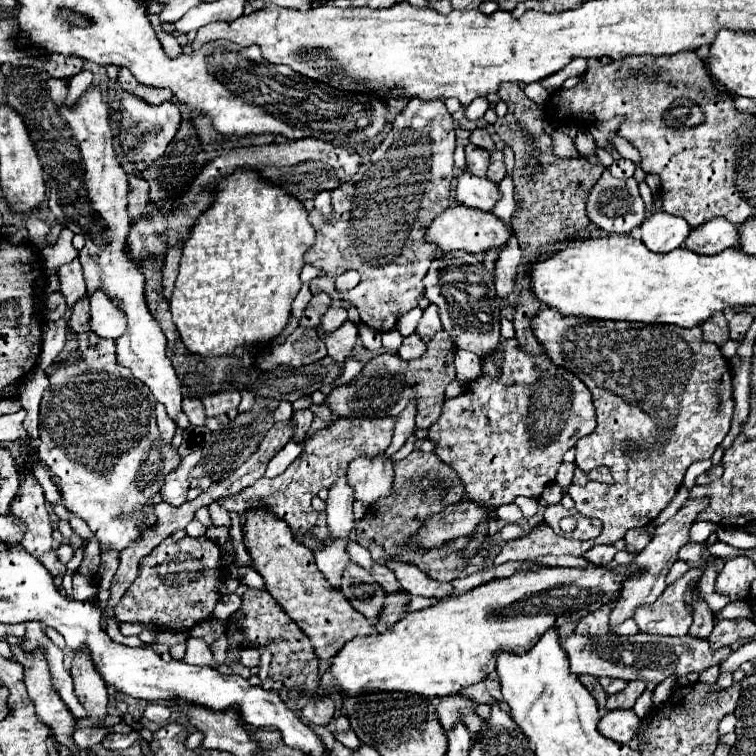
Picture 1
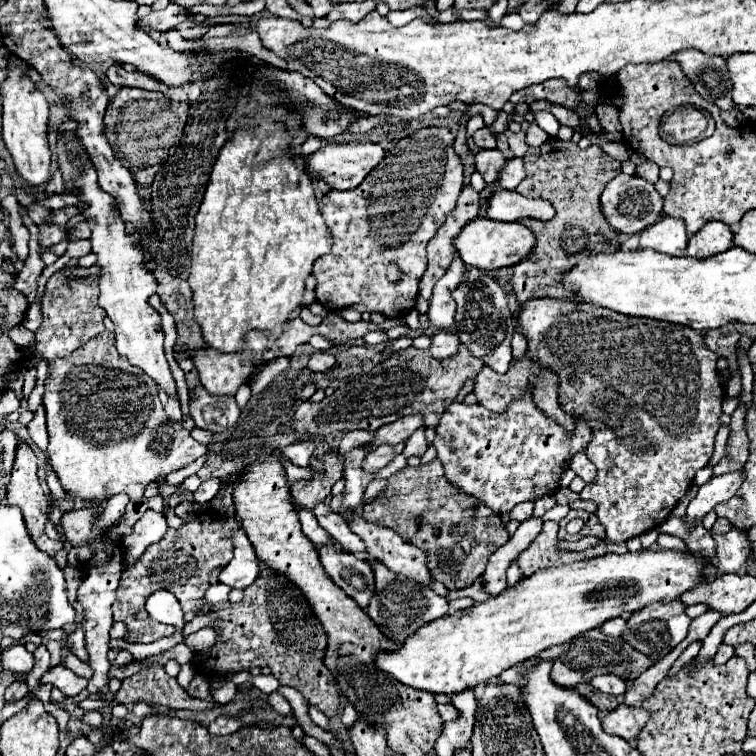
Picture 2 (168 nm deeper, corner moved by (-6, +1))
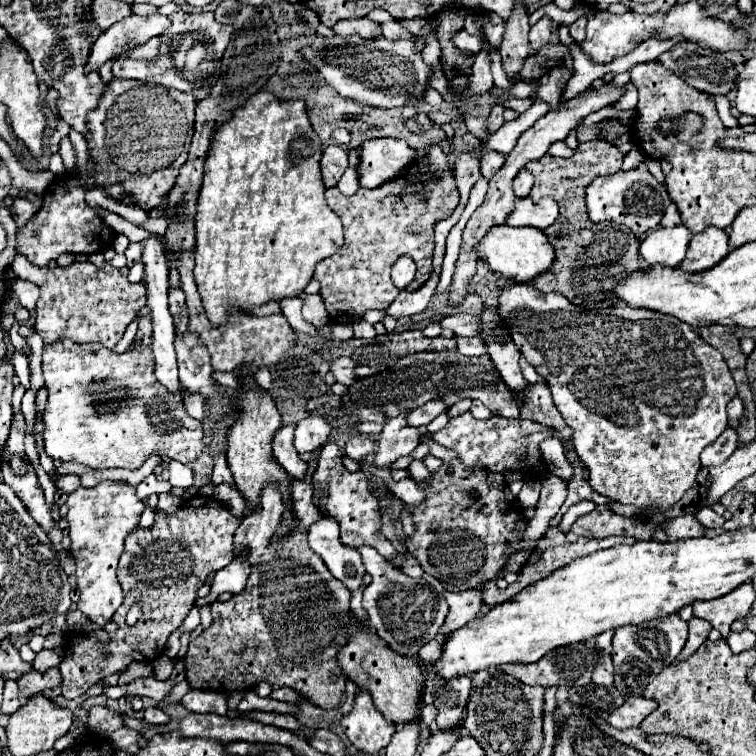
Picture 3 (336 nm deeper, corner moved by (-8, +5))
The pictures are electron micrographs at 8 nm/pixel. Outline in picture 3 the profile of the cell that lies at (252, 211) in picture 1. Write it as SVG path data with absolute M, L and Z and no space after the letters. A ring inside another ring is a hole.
M258 92L238 106L228 122L214 130L194 218L194 278L206 316L214 326L226 322L230 308L246 310L270 300L298 296L312 280L314 266L344 244L342 222L324 200L326 186L322 182L320 158L322 142L312 128L302 98L282 100L274 92Z

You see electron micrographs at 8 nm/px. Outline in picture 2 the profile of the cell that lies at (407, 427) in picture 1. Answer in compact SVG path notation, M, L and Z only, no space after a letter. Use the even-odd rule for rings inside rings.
M418 428L418 432L414 432L414 434L406 440L406 448L404 448L404 452L402 452L406 458L408 458L408 456L414 456L414 454L422 456L422 454L426 452L428 444L426 444L426 438L424 438L424 430L426 430L426 428Z

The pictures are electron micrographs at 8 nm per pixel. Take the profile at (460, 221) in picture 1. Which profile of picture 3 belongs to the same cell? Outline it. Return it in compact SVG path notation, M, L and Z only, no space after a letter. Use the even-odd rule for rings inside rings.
M500 226L500 228L490 228L488 236L476 246L478 256L488 262L488 266L502 274L504 278L510 278L518 284L532 282L540 274L548 272L554 264L554 248L548 242L546 234L536 228L510 228L510 226Z

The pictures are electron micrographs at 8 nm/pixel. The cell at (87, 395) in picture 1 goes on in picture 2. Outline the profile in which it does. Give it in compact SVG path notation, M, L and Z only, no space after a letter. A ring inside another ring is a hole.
M108 330L74 354L48 362L44 386L50 436L46 452L62 488L74 500L104 504L120 492L128 498L142 498L150 482L208 452L180 422L168 420L158 398L158 384L116 352L114 334Z

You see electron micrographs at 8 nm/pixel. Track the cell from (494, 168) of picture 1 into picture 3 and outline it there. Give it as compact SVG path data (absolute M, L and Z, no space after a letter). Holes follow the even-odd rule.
M524 168L524 170L520 172L520 176L516 176L516 180L514 180L514 192L516 192L518 198L526 198L526 196L530 194L532 186L534 186L532 174Z

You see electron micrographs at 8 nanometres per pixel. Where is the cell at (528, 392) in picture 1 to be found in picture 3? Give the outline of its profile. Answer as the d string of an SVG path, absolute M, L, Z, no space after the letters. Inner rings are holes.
M470 412L450 418L450 422L436 434L430 434L430 438L444 448L452 448L458 452L460 460L468 466L488 468L492 472L504 474L504 470L520 470L526 476L534 474L538 470L538 464L542 462L542 454L538 450L538 444L544 438L550 438L552 430L530 420L508 420L502 416L492 416L488 420L476 420Z

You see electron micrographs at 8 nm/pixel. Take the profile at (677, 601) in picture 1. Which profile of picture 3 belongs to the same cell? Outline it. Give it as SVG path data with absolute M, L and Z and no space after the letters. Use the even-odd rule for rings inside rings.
M678 614L664 620L652 620L652 624L640 624L640 628L618 628L612 638L612 664L614 686L626 696L642 696L644 688L658 676L658 672L670 666L688 638L688 624Z

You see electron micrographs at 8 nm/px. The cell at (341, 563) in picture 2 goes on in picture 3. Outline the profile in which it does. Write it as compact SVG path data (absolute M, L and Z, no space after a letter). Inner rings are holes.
M320 518L308 530L308 546L316 552L334 578L338 578L348 590L358 590L366 574L360 552L346 548L338 538L338 524L332 518Z

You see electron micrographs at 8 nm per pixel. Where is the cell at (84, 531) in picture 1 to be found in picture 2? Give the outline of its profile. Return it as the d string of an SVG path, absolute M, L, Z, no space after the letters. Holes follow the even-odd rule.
M112 496L106 504L104 511L96 520L94 520L94 528L108 528L110 524L114 524L124 513L126 504L128 504L128 496Z

